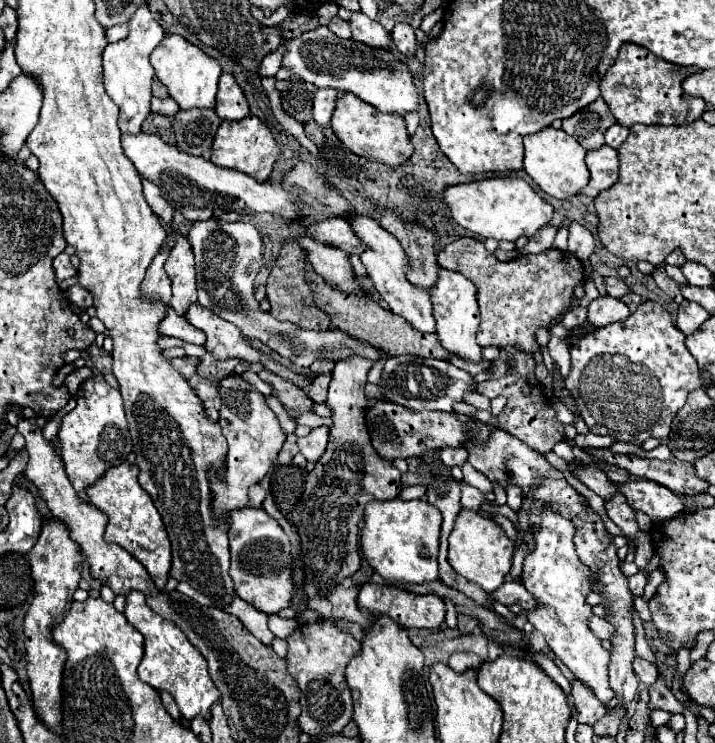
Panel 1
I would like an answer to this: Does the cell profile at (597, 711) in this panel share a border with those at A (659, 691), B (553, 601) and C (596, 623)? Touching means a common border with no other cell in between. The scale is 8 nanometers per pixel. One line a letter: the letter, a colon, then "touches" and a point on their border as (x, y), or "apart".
A: apart
B: touches (591, 692)
C: apart

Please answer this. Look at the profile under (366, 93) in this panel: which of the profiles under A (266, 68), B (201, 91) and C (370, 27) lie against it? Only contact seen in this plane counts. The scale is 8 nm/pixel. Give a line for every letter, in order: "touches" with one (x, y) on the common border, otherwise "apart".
A: touches (281, 57)
B: apart
C: touches (369, 46)

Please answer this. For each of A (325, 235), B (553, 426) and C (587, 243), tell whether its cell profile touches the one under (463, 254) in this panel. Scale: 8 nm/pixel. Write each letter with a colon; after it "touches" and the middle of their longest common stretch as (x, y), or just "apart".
A: apart
B: touches (519, 346)
C: touches (575, 256)

